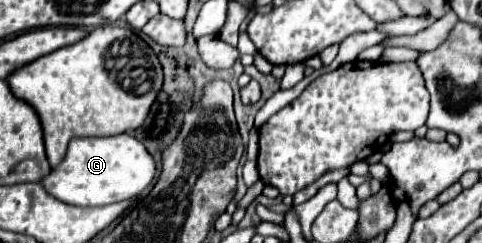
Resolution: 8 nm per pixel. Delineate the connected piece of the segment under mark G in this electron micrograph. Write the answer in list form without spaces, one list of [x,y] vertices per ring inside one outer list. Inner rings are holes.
[[[118,134],[108,138],[74,138],[64,162],[52,168],[52,174],[48,174],[42,184],[62,202],[74,206],[104,206],[142,194],[154,176],[156,162],[146,146],[132,134]]]

